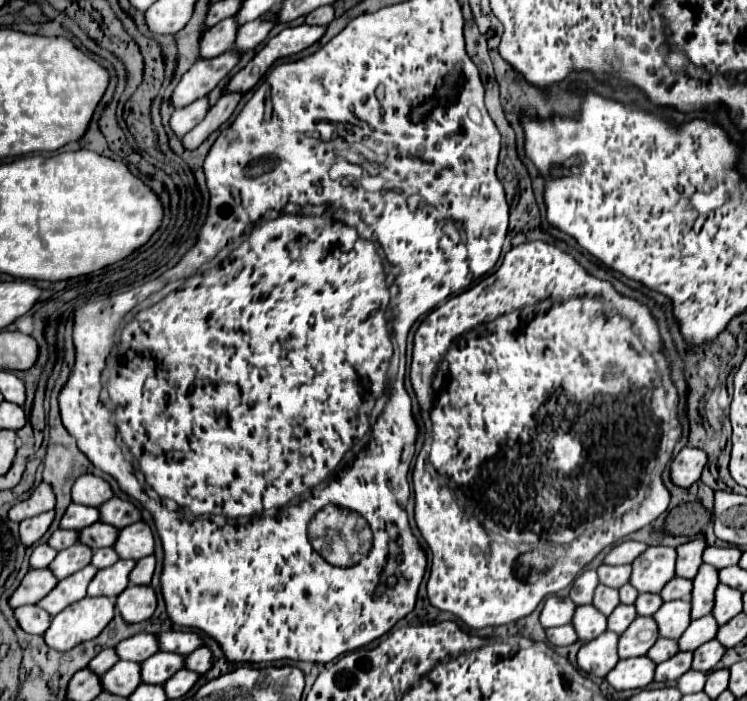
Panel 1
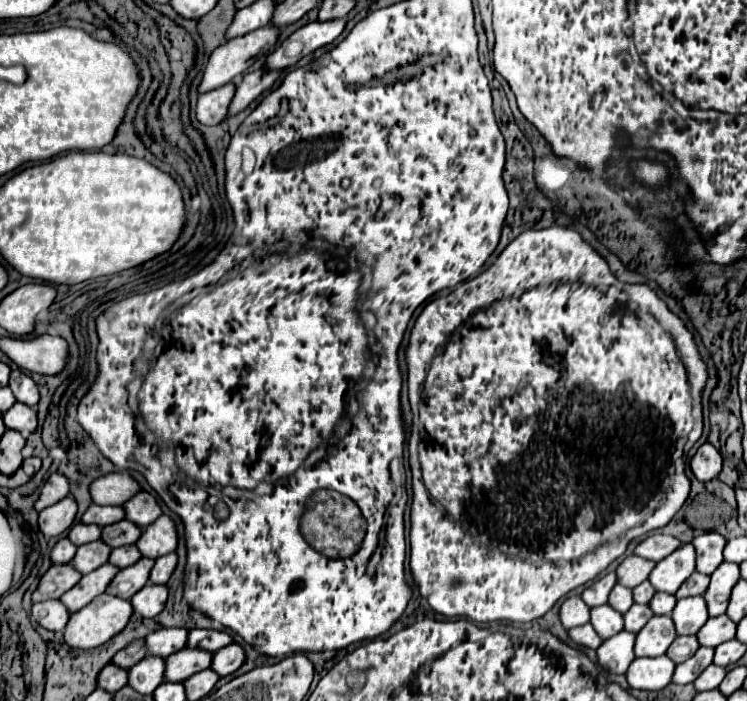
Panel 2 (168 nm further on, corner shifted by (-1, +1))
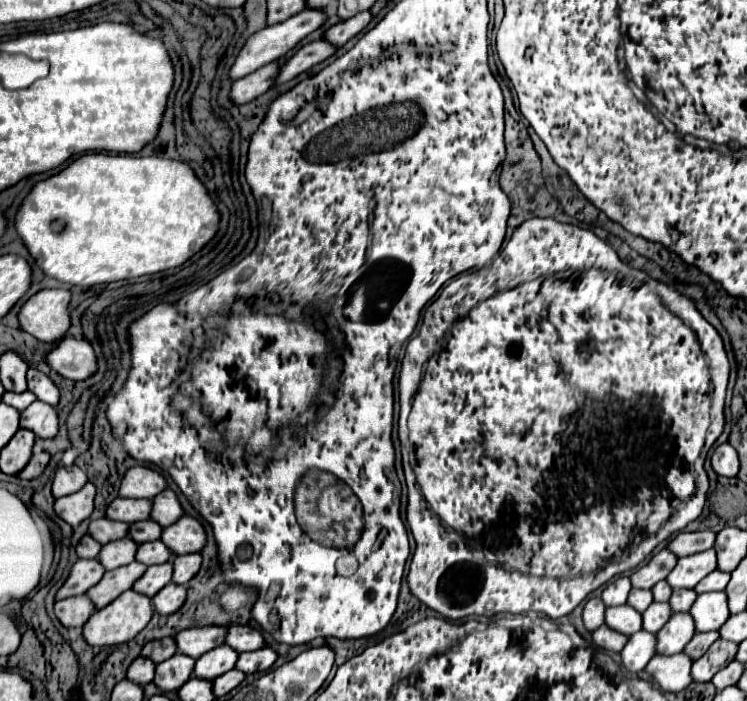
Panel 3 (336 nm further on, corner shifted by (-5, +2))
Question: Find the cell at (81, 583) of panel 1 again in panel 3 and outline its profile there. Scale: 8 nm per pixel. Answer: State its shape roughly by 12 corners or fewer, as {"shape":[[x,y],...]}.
{"shape":[[131,562],[105,572],[87,594],[97,608],[111,604],[145,574],[147,564]]}

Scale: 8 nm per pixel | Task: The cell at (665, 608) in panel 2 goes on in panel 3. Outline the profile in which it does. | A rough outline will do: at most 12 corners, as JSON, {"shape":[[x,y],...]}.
{"shape":[[673,590],[673,612],[689,612],[695,598],[695,590]]}

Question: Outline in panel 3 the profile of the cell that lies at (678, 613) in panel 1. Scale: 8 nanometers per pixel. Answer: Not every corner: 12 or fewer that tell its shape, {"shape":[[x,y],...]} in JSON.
{"shape":[[725,592],[699,594],[697,632],[719,630],[731,616]]}

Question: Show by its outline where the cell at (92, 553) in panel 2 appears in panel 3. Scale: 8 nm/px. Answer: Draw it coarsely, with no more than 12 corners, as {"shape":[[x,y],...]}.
{"shape":[[121,538],[103,546],[99,554],[107,570],[131,564],[139,544]]}

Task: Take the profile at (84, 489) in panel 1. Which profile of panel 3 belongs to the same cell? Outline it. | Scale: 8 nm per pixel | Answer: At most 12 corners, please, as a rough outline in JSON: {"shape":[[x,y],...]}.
{"shape":[[149,466],[127,470],[119,496],[153,498],[167,488]]}

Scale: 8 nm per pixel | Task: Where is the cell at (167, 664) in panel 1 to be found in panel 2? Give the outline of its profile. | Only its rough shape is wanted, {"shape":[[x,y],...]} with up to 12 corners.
{"shape":[[179,649],[165,657],[165,681],[185,681],[209,665],[211,653]]}

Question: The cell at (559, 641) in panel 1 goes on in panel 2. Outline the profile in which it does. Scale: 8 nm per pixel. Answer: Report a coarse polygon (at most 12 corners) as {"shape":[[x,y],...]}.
{"shape":[[591,623],[573,627],[569,633],[577,645],[597,649],[601,637]]}

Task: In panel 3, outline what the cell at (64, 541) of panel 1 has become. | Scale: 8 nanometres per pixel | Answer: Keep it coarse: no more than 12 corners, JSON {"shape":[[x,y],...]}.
{"shape":[[93,520],[89,534],[101,544],[119,540],[129,532],[127,522]]}

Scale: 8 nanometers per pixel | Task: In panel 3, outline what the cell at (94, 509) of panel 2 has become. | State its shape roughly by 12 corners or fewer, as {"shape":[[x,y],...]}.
{"shape":[[115,498],[107,518],[127,524],[151,518],[151,500]]}

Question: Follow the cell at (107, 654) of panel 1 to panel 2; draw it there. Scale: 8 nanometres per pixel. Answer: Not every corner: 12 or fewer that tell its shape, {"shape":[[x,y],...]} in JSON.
{"shape":[[143,639],[117,651],[111,663],[129,669],[147,651]]}

